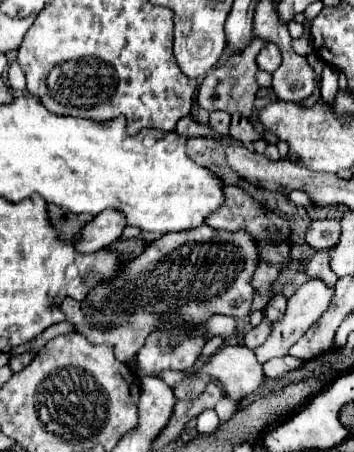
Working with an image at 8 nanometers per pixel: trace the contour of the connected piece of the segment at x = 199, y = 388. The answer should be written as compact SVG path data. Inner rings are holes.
M226 345L226 347L222 347L218 353L214 353L212 359L210 359L200 371L196 371L196 379L184 381L184 383L180 383L180 385L174 387L176 399L194 399L198 393L204 391L204 387L208 385L208 381L210 381L212 377L224 383L226 395L232 397L232 399L242 399L242 397L246 397L248 393L254 393L254 391L256 391L258 387L262 387L264 381L266 381L264 365L258 363L258 359L256 359L256 355L254 355L252 349L248 349L248 347L244 347L244 345L236 345L236 347Z

